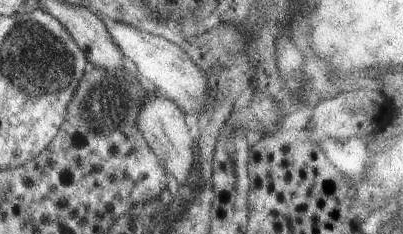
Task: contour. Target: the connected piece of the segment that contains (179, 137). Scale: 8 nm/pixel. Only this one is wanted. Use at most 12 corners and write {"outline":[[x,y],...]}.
{"outline":[[157,93],[136,118],[176,183],[194,162],[186,114]]}

